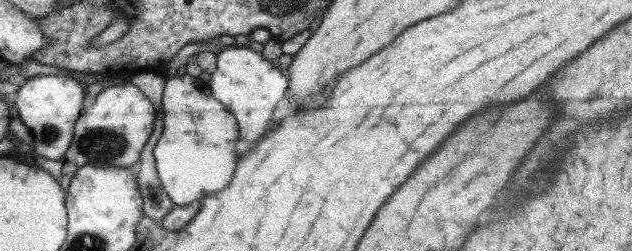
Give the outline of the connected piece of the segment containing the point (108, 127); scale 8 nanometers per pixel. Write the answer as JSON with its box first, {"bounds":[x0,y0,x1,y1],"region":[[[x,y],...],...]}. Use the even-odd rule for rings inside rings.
{"bounds":[19,83,156,189],"region":[[[129,83],[105,86],[96,96],[95,104],[85,108],[74,127],[74,136],[67,153],[57,161],[37,157],[33,150],[27,156],[19,156],[19,162],[37,164],[37,167],[51,172],[55,179],[66,189],[71,178],[81,166],[94,164],[95,166],[123,166],[136,168],[140,160],[143,147],[147,144],[154,130],[156,120],[155,106],[137,86]]]}

